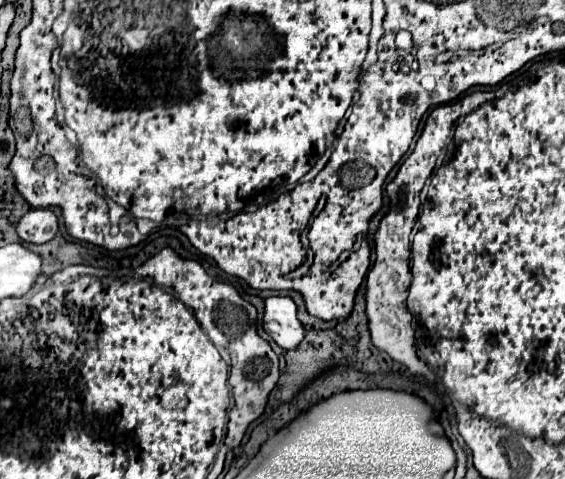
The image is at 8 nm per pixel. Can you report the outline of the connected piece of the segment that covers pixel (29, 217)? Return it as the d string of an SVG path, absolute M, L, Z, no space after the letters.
M49 208L29 210L17 224L17 234L23 242L43 244L49 242L59 232L59 220Z

